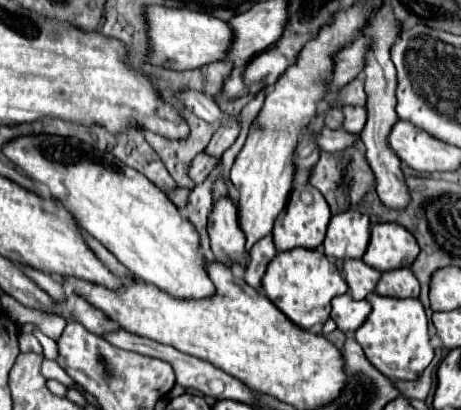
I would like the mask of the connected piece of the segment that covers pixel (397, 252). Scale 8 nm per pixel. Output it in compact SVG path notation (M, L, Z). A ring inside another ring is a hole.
M377 223L371 227L371 241L363 261L379 271L411 267L419 255L415 237L399 223Z

